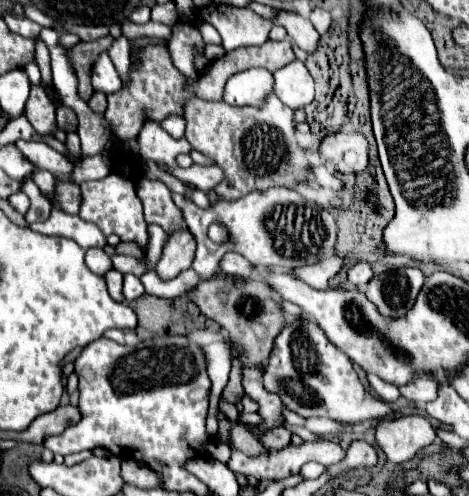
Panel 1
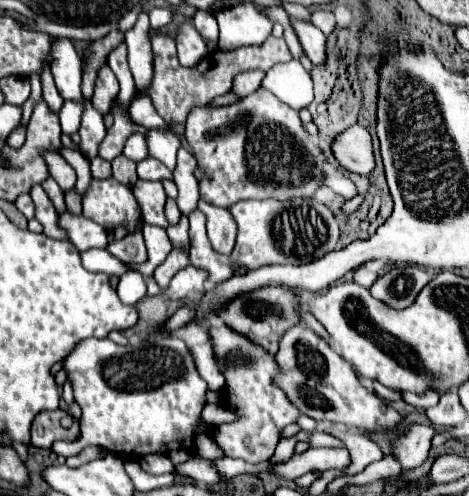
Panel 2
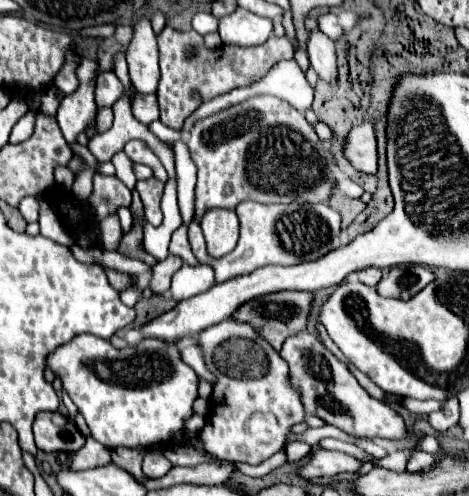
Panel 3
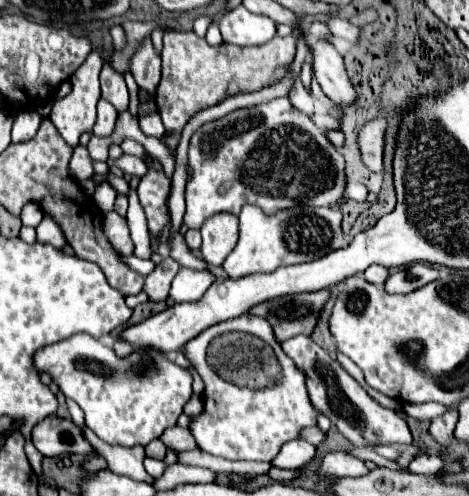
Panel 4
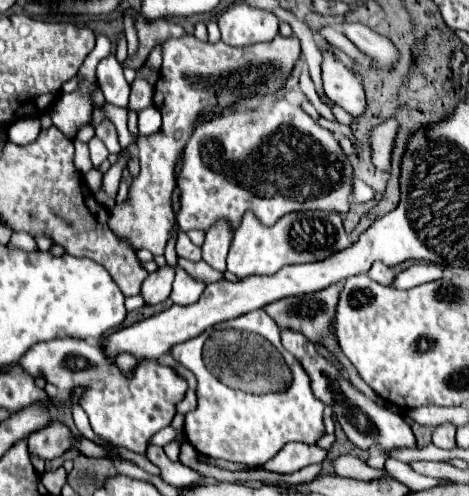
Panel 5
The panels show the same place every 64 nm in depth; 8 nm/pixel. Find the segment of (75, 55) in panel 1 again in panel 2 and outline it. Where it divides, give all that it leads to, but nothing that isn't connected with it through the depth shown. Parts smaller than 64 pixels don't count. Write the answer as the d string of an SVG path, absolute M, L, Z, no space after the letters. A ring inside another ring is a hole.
M118 26L112 28L112 32L96 42L92 42L92 46L88 48L88 56L86 56L86 72L82 74L82 94L90 100L92 96L92 88L98 76L98 70L108 62L108 54L120 46L124 42L124 32L118 30Z

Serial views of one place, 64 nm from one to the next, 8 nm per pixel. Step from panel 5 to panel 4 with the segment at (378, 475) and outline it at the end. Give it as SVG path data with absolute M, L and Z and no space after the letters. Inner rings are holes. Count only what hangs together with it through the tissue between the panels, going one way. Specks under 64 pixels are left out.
M330 452L322 458L322 472L324 474L332 474L332 476L364 476L368 474L368 468L366 464L356 458L356 456L350 456L350 454L344 454L344 452Z

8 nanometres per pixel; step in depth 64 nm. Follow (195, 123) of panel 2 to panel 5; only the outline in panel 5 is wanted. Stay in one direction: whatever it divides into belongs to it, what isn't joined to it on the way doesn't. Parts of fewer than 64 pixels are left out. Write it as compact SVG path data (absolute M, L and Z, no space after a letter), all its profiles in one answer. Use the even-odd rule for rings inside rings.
M278 100L268 110L242 110L222 114L194 130L190 136L182 170L178 174L180 210L178 224L182 230L210 230L218 220L226 220L232 232L238 230L242 216L250 210L264 226L300 210L328 210L346 214L352 196L352 162L340 148L334 132L322 128L302 108Z

